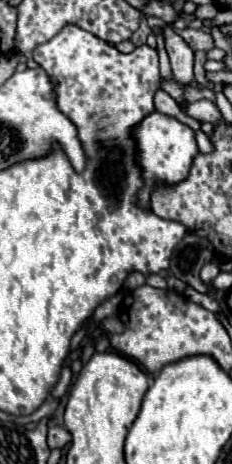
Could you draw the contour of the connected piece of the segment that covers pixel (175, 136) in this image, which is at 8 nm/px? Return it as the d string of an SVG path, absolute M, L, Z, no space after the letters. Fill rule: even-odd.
M153 112L149 114L149 118L145 118L141 122L141 126L137 126L135 130L135 138L139 144L139 158L141 158L141 168L145 170L145 188L139 194L139 206L149 208L149 190L153 188L155 178L159 182L179 182L181 178L185 178L185 174L189 174L189 166L193 162L193 154L197 154L197 142L195 142L195 134L189 126L181 124L179 120Z

